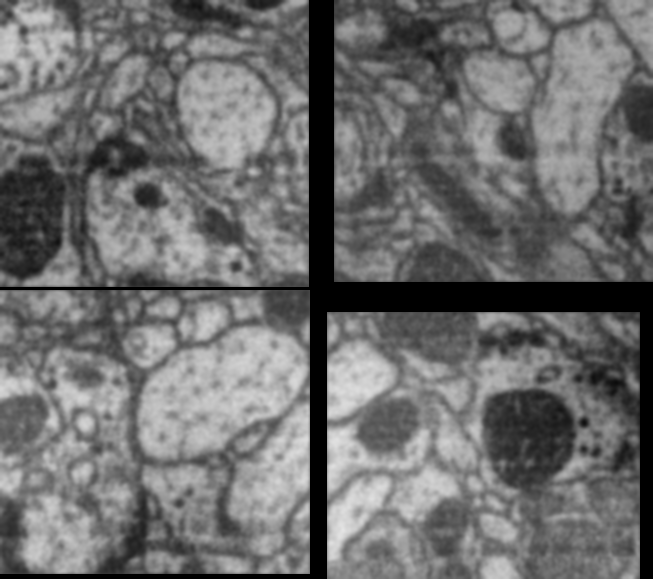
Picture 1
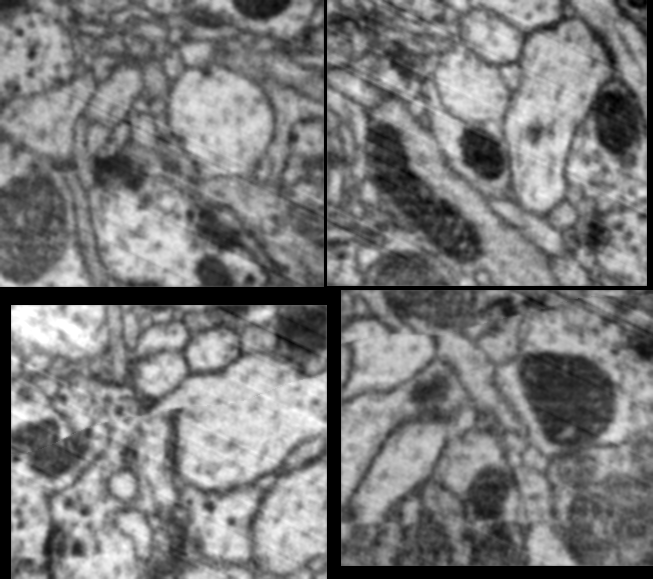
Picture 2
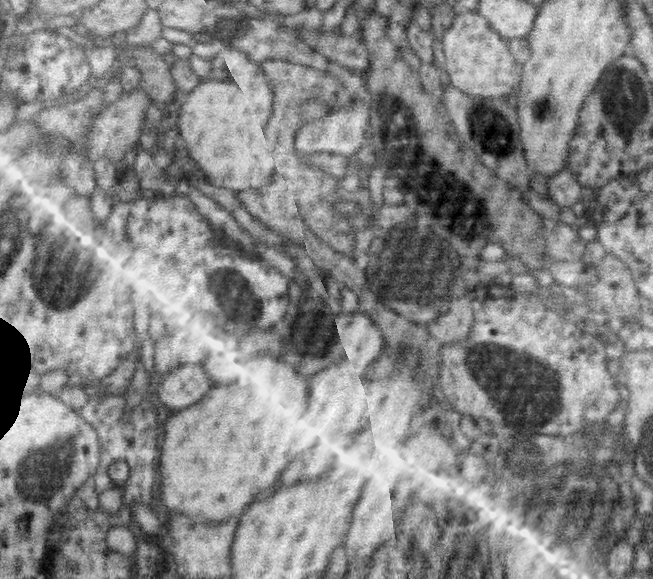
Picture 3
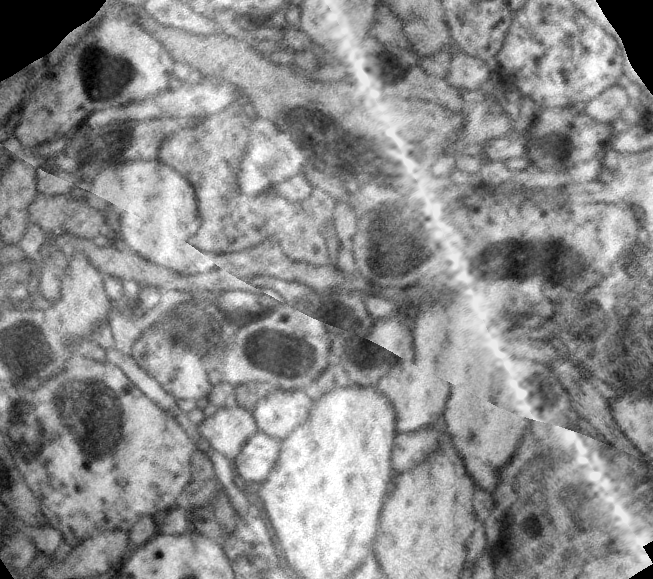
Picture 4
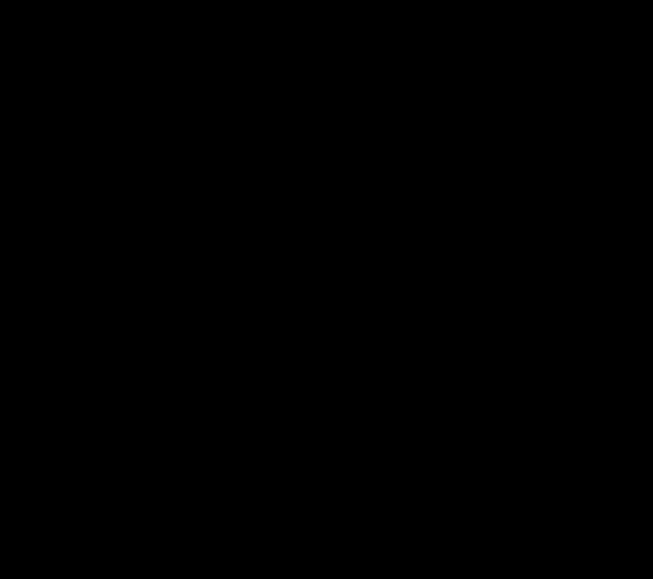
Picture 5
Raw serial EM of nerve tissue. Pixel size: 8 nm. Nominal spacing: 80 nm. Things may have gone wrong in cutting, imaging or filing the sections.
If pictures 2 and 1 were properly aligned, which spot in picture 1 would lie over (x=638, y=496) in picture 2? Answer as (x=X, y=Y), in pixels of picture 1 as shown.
(x=594, y=535)

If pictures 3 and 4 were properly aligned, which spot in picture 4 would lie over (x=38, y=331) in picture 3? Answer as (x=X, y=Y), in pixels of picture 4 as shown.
(x=104, y=487)

